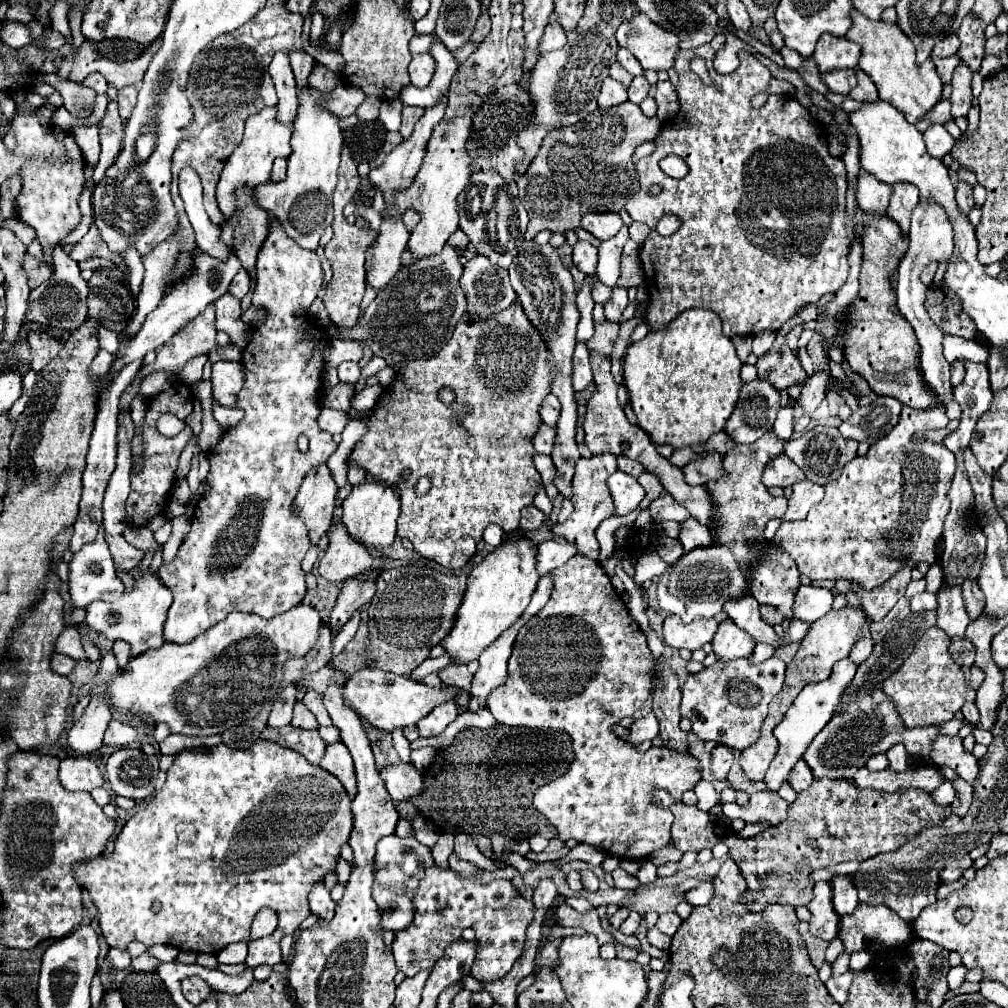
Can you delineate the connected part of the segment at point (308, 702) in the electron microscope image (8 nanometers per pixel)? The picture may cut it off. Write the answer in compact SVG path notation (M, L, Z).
M309 690L309 692L305 694L305 698L303 698L303 704L313 712L313 716L315 716L317 722L319 722L319 726L331 726L331 718L329 718L325 706L323 706L323 696L321 696L319 692Z

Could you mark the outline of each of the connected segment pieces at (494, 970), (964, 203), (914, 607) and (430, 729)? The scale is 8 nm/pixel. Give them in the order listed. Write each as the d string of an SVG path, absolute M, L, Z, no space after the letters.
M431 866L425 870L425 876L415 890L415 918L407 930L395 934L391 952L397 968L407 976L415 976L419 970L431 970L447 946L461 938L463 928L473 928L479 938L479 952L471 976L479 982L491 982L503 978L521 956L525 932L531 920L533 902L515 896L513 882L495 880L481 884L479 876L465 880L451 868L443 870Z
M959 182L957 184L957 190L955 190L955 196L957 196L957 206L959 210L963 210L963 214L969 214L971 208L973 208L973 188L967 186L965 182Z
M923 592L911 598L911 612L927 612L927 610L935 610L937 608L937 596Z
M453 700L433 708L423 720L419 720L419 724L417 724L419 736L429 738L429 736L441 734L457 718L457 714L459 714L459 710L457 710L457 704Z

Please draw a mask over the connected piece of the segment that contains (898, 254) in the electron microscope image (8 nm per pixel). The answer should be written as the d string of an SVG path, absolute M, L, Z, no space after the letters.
M867 212L867 224L861 228L861 238L861 290L857 300L849 308L849 322L853 330L847 330L843 336L843 354L853 372L861 374L875 394L897 398L901 404L915 410L929 410L929 406L943 404L921 378L919 342L911 324L899 314L895 306L895 288L891 286L891 274L899 268L899 258L903 258L903 254L907 252L907 236L901 234L899 224L895 224L889 216L875 216Z

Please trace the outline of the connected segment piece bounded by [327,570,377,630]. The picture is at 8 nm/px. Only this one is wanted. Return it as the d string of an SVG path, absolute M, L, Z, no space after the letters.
M369 570L369 578L349 578L343 582L343 588L339 592L337 604L331 610L329 616L329 630L339 630L343 628L349 618L353 616L355 610L359 610L363 604L369 604L373 594L375 594L375 580L377 580L377 570Z

